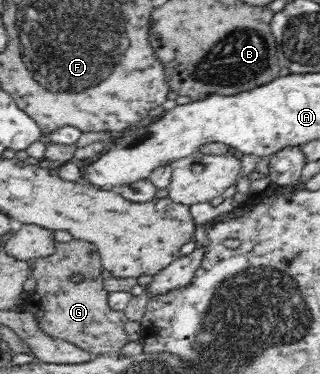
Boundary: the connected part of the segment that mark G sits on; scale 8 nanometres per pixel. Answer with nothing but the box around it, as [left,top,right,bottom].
[22,238,130,357]

